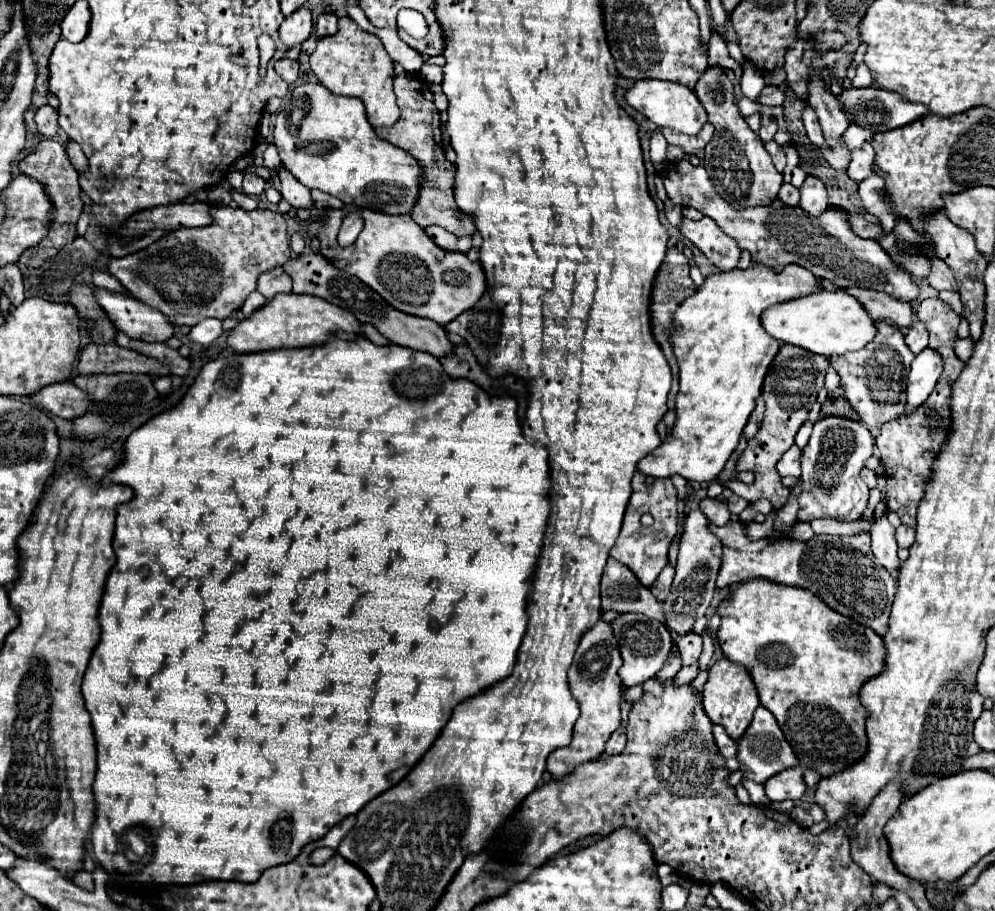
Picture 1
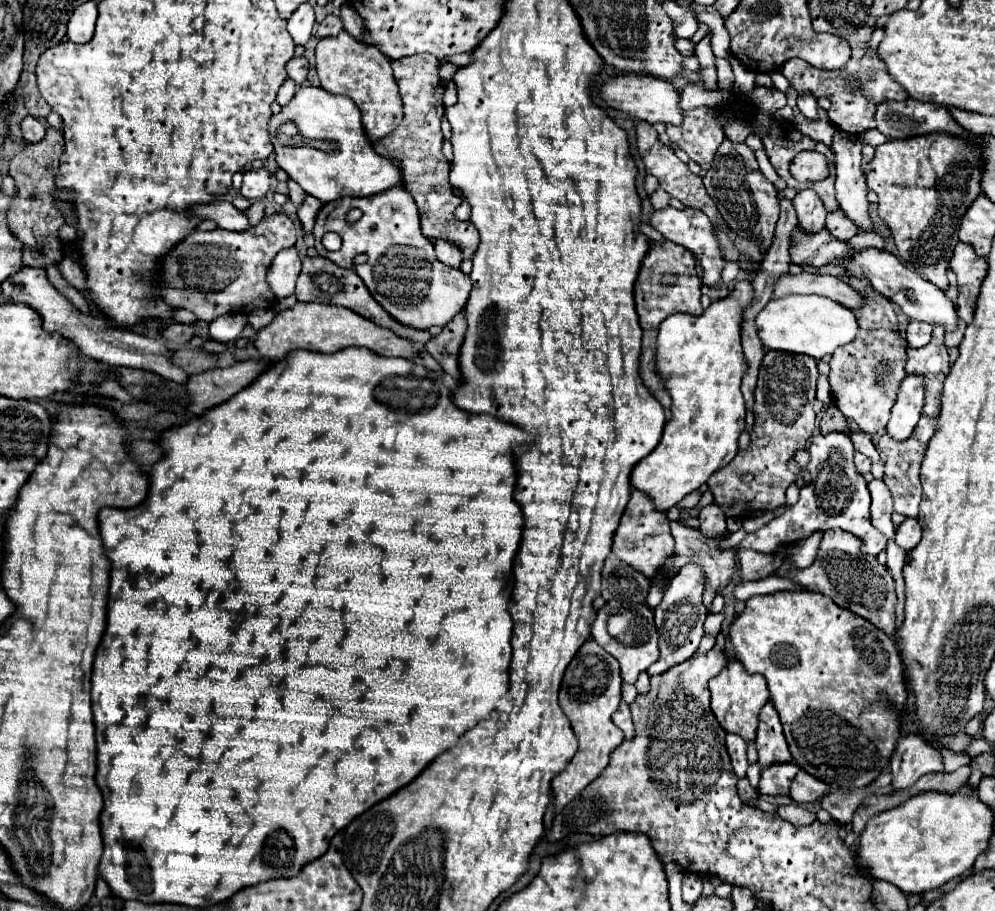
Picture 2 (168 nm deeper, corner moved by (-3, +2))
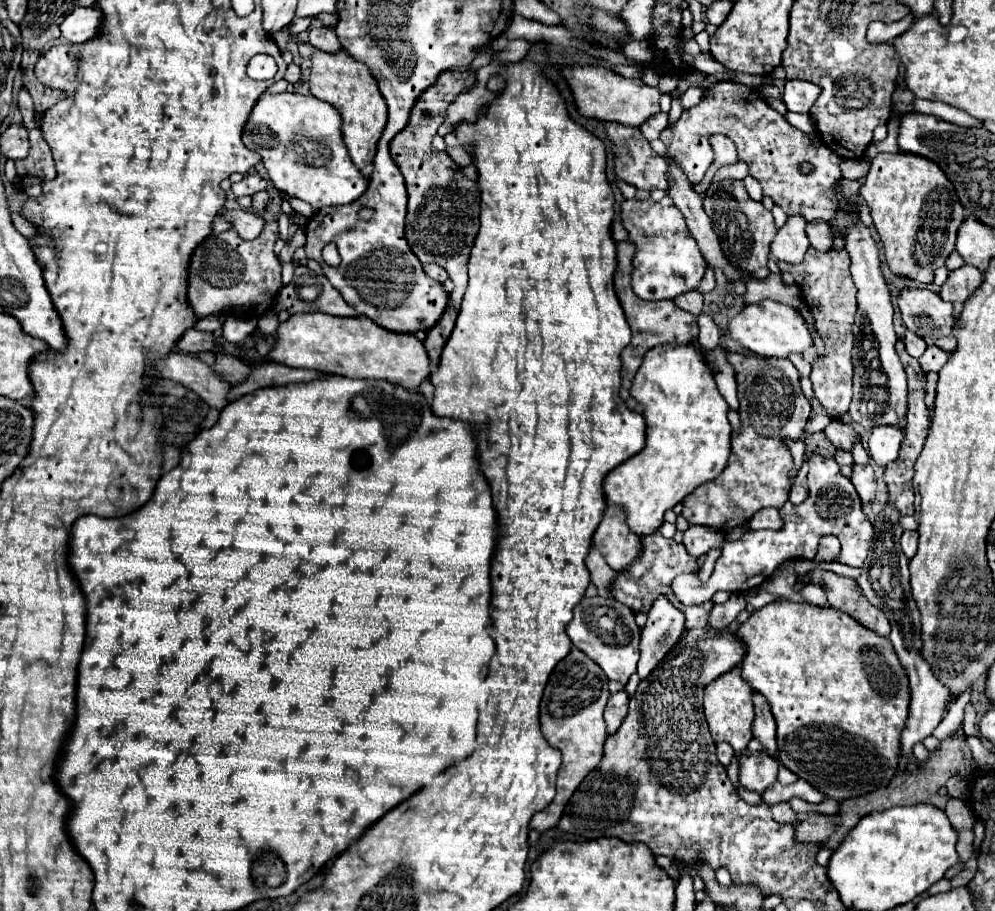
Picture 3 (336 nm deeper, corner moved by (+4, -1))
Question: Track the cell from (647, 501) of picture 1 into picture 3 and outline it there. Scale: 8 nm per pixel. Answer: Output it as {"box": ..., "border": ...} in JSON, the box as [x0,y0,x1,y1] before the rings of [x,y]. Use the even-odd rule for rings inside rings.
{"box":[593,507,641,571],"border":[[[607,507],[593,535],[593,545],[601,551],[607,565],[615,571],[629,567],[641,551],[641,537],[629,531],[625,513],[619,507]]]}

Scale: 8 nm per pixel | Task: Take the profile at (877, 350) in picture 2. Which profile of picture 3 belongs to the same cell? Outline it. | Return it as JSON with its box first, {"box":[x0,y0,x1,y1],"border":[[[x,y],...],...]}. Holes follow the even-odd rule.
{"box":[779,247,857,417],"border":[[[813,247],[807,249],[805,261],[799,265],[789,265],[789,263],[779,263],[781,271],[789,271],[803,291],[803,297],[807,299],[807,307],[811,315],[815,317],[815,327],[825,343],[823,355],[817,357],[817,361],[811,365],[811,383],[813,383],[813,393],[819,399],[819,403],[825,407],[829,417],[843,417],[849,403],[851,403],[851,379],[853,379],[853,317],[857,311],[857,301],[855,301],[855,285],[849,273],[849,255],[845,249],[837,251],[815,251]]]}

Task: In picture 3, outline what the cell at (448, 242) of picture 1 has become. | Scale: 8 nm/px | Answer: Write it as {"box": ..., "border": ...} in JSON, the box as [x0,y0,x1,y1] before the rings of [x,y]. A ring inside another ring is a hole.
{"box":[423,263,447,283],"border":[[[427,263],[423,269],[425,269],[425,273],[427,273],[431,279],[435,279],[437,283],[445,283],[445,281],[447,281],[447,271],[445,271],[443,267],[433,265],[433,263]]]}

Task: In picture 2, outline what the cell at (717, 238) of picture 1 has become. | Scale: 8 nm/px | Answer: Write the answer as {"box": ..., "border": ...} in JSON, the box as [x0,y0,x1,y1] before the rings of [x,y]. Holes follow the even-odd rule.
{"box":[650,208,726,286],"border":[[[666,208],[666,210],[656,210],[650,218],[652,226],[664,234],[666,240],[672,240],[684,248],[688,248],[702,264],[704,268],[704,284],[712,286],[712,284],[718,284],[720,282],[720,274],[722,274],[722,268],[726,264],[724,256],[722,256],[722,250],[720,250],[720,244],[718,244],[718,238],[716,238],[716,228],[714,224],[710,224],[710,220],[706,220],[706,216],[694,208],[684,208],[684,210],[676,210],[676,208]]]}

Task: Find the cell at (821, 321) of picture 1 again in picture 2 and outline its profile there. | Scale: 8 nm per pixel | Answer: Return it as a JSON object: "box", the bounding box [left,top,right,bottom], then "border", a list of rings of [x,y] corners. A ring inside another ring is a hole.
{"box":[756,296,858,358],"border":[[[786,296],[772,298],[756,316],[756,328],[762,344],[770,350],[784,350],[794,354],[808,354],[822,358],[834,354],[838,346],[844,346],[858,336],[858,320],[850,308],[830,300],[826,296]]]}

